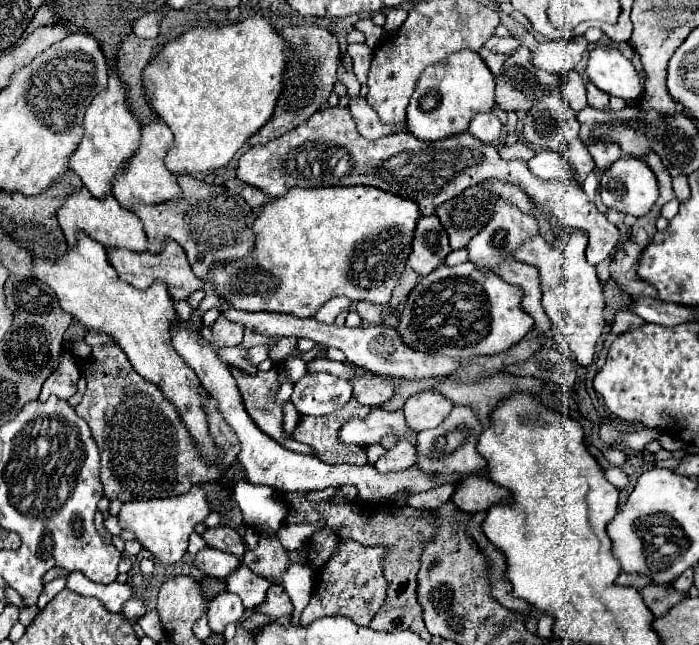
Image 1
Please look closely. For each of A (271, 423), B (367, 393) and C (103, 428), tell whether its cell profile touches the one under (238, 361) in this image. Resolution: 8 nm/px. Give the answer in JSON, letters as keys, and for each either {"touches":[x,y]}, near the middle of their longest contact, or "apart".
{"A":{"touches":[242,372]},"B":"apart","C":"apart"}

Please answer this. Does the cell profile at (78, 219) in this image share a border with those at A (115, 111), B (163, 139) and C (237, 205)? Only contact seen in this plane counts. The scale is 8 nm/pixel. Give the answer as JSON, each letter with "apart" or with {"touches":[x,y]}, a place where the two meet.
{"A":{"touches":[94,196]},"B":{"touches":[120,204]},"C":{"touches":[143,228]}}

